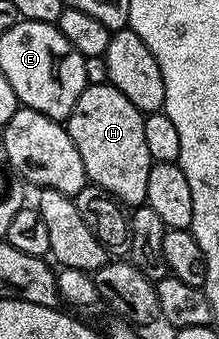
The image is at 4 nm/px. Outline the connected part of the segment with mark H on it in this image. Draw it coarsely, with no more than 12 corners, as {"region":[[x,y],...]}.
{"region":[[88,84],[65,127],[90,183],[143,206],[144,113]]}

